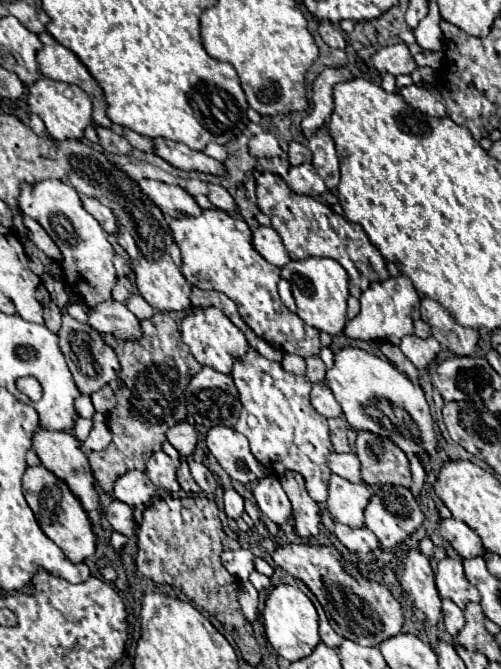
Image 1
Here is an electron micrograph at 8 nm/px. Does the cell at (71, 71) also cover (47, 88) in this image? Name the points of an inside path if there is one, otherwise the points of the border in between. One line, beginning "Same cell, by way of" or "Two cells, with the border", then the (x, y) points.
Two cells, with the border (41, 75), (58, 82), (65, 82), (82, 88), (90, 96), (93, 104), (93, 125)

